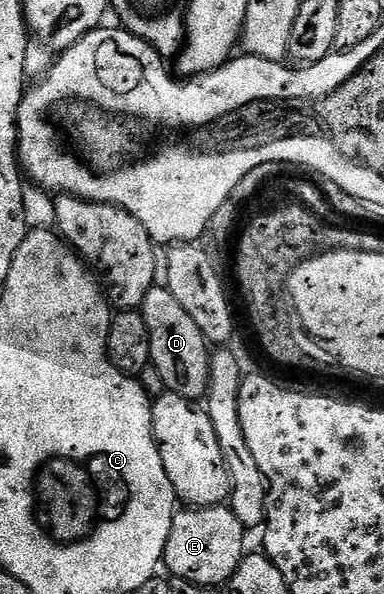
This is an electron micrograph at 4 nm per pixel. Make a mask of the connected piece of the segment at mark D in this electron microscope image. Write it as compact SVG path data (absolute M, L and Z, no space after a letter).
M154 286L150 294L146 294L142 305L142 315L146 322L146 330L150 330L150 350L152 351L151 367L162 374L162 382L167 391L178 394L193 402L200 402L208 395L208 379L210 378L210 345L204 339L202 330L174 294L166 286Z

